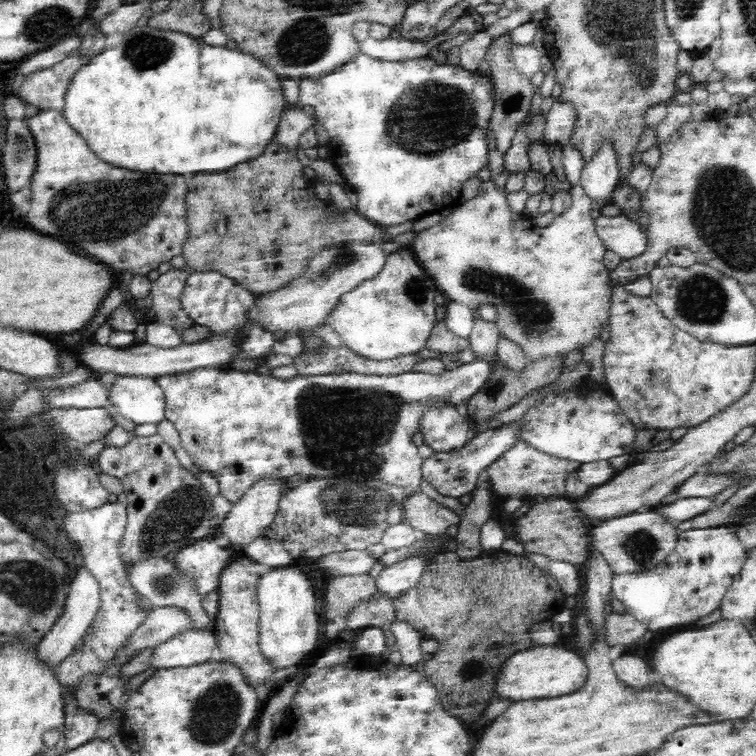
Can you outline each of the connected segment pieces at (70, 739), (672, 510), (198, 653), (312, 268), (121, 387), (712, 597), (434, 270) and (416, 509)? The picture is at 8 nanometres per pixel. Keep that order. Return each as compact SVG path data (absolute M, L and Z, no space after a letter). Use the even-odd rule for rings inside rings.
M77 708L76 712L64 714L64 720L65 732L62 737L66 750L78 748L97 737L99 720L93 712Z
M680 497L654 509L674 524L676 521L684 522L703 515L712 506L714 506L712 497Z
M194 628L174 634L172 638L160 642L152 648L152 660L149 668L170 669L201 664L201 661L213 660L212 648L217 646L215 631Z
M352 240L322 249L310 260L306 272L272 292L256 295L256 300L245 313L244 324L246 328L253 324L253 327L264 328L272 334L276 331L292 333L310 330L324 325L329 314L340 302L340 297L356 288L358 284L362 284L364 280L376 276L381 268L384 268L386 260L386 252L379 243L368 244L367 241Z
M119 376L108 388L108 404L134 424L158 424L165 419L163 388L150 376Z
M727 524L678 532L676 546L662 564L644 572L612 576L611 594L620 600L628 614L642 621L648 630L690 626L721 605L724 595L744 566L747 550L734 528Z
M483 181L477 196L467 202L459 202L450 216L415 234L410 250L432 277L438 290L447 300L464 304L474 311L475 326L468 338L474 360L484 361L482 356L492 356L496 352L494 328L498 334L515 342L530 361L540 360L542 356L566 356L576 348L583 350L594 338L601 336L604 326L609 327L611 270L604 266L606 248L596 235L596 219L590 216L594 203L579 185L572 187L570 194L573 199L571 208L557 215L551 226L541 228L522 218L522 214L512 212L508 193L501 192L495 181ZM483 304L497 308L496 326L480 319L479 306Z
M414 492L402 502L404 522L425 534L443 534L450 524L459 526L461 515L450 507L426 496L424 492Z

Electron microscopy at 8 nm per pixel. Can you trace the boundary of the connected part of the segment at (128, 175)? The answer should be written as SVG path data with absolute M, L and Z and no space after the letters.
M40 110L26 121L35 137L37 150L35 174L30 186L32 200L27 213L32 228L42 234L52 234L68 244L70 240L76 242L76 246L108 264L113 271L134 271L136 275L147 275L160 264L184 252L188 236L188 184L185 175L138 172L102 162L88 148L84 137L68 124L62 110Z

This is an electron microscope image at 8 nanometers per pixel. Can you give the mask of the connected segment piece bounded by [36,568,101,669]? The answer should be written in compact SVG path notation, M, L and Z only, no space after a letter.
M78 568L76 576L69 581L69 591L65 598L65 607L60 618L54 626L48 630L46 636L39 642L36 648L36 657L45 662L51 668L56 668L69 655L81 638L90 628L92 621L100 608L100 585L96 577L87 568Z

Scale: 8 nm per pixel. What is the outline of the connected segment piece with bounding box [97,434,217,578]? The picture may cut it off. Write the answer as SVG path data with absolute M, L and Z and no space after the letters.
M158 434L131 437L130 441L122 447L107 445L97 460L98 471L119 478L123 490L127 494L128 520L126 528L124 528L124 536L122 536L118 546L118 553L120 553L120 559L124 563L126 578L129 568L138 561L146 560L148 556L157 557L166 555L168 552L176 553L180 546L171 546L172 542L188 544L188 542L210 536L210 527L217 523L212 509L212 498L208 496L205 488L198 482L198 477L192 475L189 469L181 467L179 460L174 455L174 450Z

